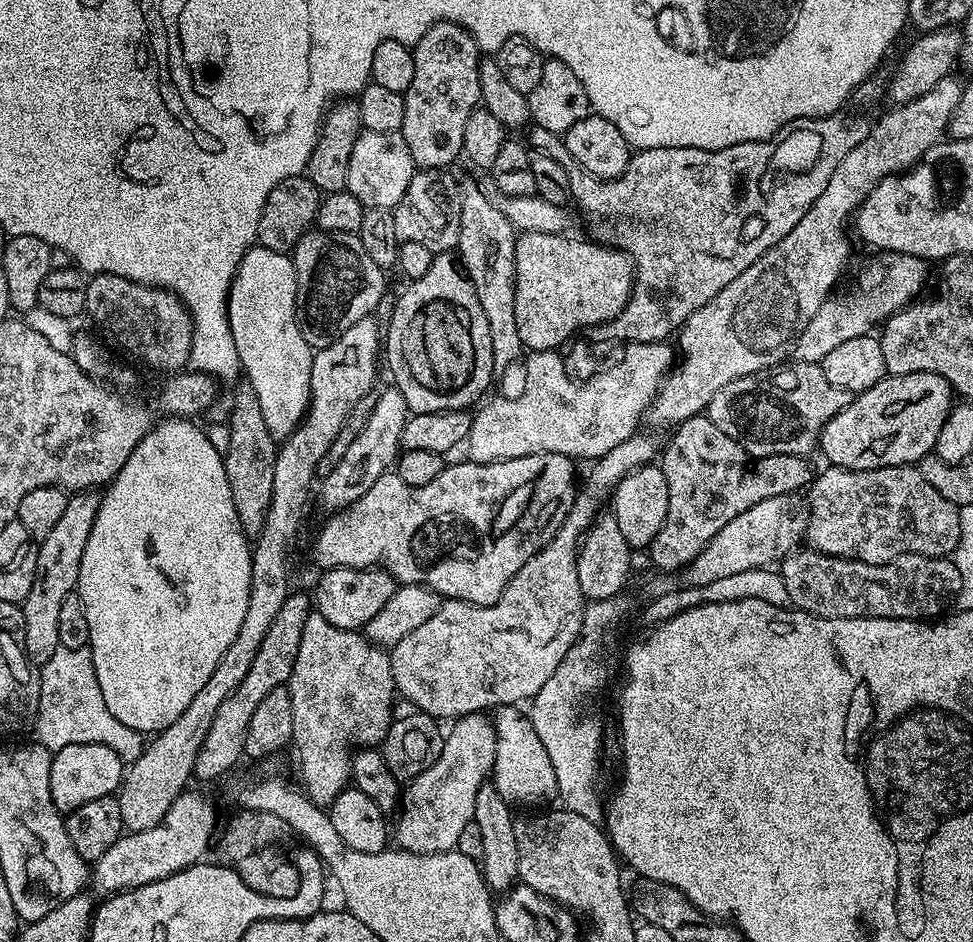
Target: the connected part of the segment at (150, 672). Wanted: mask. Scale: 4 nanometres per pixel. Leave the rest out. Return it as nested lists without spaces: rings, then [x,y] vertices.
[[[164,418],[153,423],[152,429],[134,446],[130,458],[126,458],[126,466],[112,479],[112,483],[103,489],[100,505],[94,518],[94,526],[90,526],[90,538],[86,538],[86,550],[82,550],[82,566],[78,572],[76,592],[82,598],[82,606],[86,610],[86,622],[90,625],[88,648],[92,651],[92,660],[96,663],[94,674],[98,678],[98,686],[106,698],[106,707],[110,714],[122,722],[122,726],[130,726],[145,734],[161,732],[170,726],[190,706],[190,701],[198,695],[198,690],[206,686],[210,674],[214,674],[214,666],[226,654],[230,642],[238,638],[238,630],[242,626],[242,618],[246,618],[246,606],[250,602],[250,574],[252,573],[252,549],[249,537],[244,535],[242,526],[235,520],[234,498],[230,494],[230,482],[226,478],[226,466],[221,449],[188,418]]]

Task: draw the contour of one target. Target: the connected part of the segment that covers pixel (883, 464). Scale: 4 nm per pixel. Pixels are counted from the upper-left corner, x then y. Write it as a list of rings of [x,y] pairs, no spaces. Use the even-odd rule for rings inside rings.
[[[915,372],[901,376],[885,374],[870,390],[853,395],[852,401],[820,431],[819,451],[824,451],[827,463],[846,470],[874,470],[875,468],[903,468],[915,465],[935,449],[938,430],[954,406],[952,386],[946,378],[929,372]]]

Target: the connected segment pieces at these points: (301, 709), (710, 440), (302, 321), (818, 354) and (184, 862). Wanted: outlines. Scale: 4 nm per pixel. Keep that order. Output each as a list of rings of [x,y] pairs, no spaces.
[[[313,610],[309,612],[306,618],[306,626],[302,629],[302,646],[298,646],[298,658],[294,658],[294,666],[286,687],[290,694],[290,706],[294,706],[294,734],[292,735],[291,747],[296,748],[296,756],[300,759],[300,776],[304,779],[304,784],[302,783],[303,791],[314,803],[321,806],[331,805],[332,800],[338,798],[338,794],[342,794],[344,788],[349,787],[352,779],[352,758],[354,755],[352,744],[356,744],[355,746],[383,745],[386,734],[390,730],[394,719],[392,696],[397,695],[392,657],[380,645],[373,644],[364,635],[363,631],[330,626],[330,622],[326,622],[326,618],[322,618],[319,612]]]
[[[707,414],[686,418],[673,432],[658,460],[670,490],[670,510],[666,510],[666,522],[650,546],[652,564],[661,573],[676,574],[687,568],[726,522],[738,518],[750,506],[758,506],[766,498],[799,493],[814,479],[805,457],[777,452],[773,456],[751,456],[743,444],[722,434]]]
[[[309,230],[296,243],[291,258],[296,268],[296,321],[300,324],[302,338],[306,338],[306,342],[314,350],[330,346],[330,342],[346,334],[346,330],[350,330],[354,322],[369,319],[379,309],[380,301],[385,299],[385,269],[380,268],[378,262],[370,258],[370,254],[366,254],[359,235],[351,232]]]
[[[885,252],[877,255],[877,257],[877,260],[872,260],[865,266],[860,281],[853,288],[846,289],[841,296],[836,296],[837,294],[829,295],[828,299],[822,302],[818,314],[814,314],[814,318],[810,318],[810,322],[806,322],[806,330],[802,330],[802,334],[798,334],[794,349],[795,359],[799,363],[820,364],[826,358],[826,354],[830,354],[830,350],[834,350],[834,346],[838,346],[841,342],[846,342],[850,338],[869,335],[876,323],[877,327],[888,317],[894,315],[895,312],[902,310],[907,304],[913,303],[923,293],[920,291],[923,290],[924,283],[928,280],[929,268],[925,261],[901,252]]]
[[[186,790],[177,798],[174,806],[166,810],[166,818],[162,818],[158,826],[121,835],[114,846],[102,854],[102,858],[94,861],[91,865],[92,884],[102,895],[108,896],[111,892],[119,894],[130,888],[158,882],[170,874],[189,868],[191,864],[201,863],[209,855],[210,845],[218,832],[216,812],[208,805],[206,797],[192,791]]]

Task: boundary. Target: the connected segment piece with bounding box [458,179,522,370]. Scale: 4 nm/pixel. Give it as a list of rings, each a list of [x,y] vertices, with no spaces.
[[[464,180],[460,186],[462,198],[462,226],[458,259],[478,294],[478,306],[486,314],[490,325],[490,350],[493,369],[508,368],[522,353],[518,338],[518,318],[514,318],[516,297],[516,238],[518,232],[502,213],[497,201],[487,196],[472,180]]]

